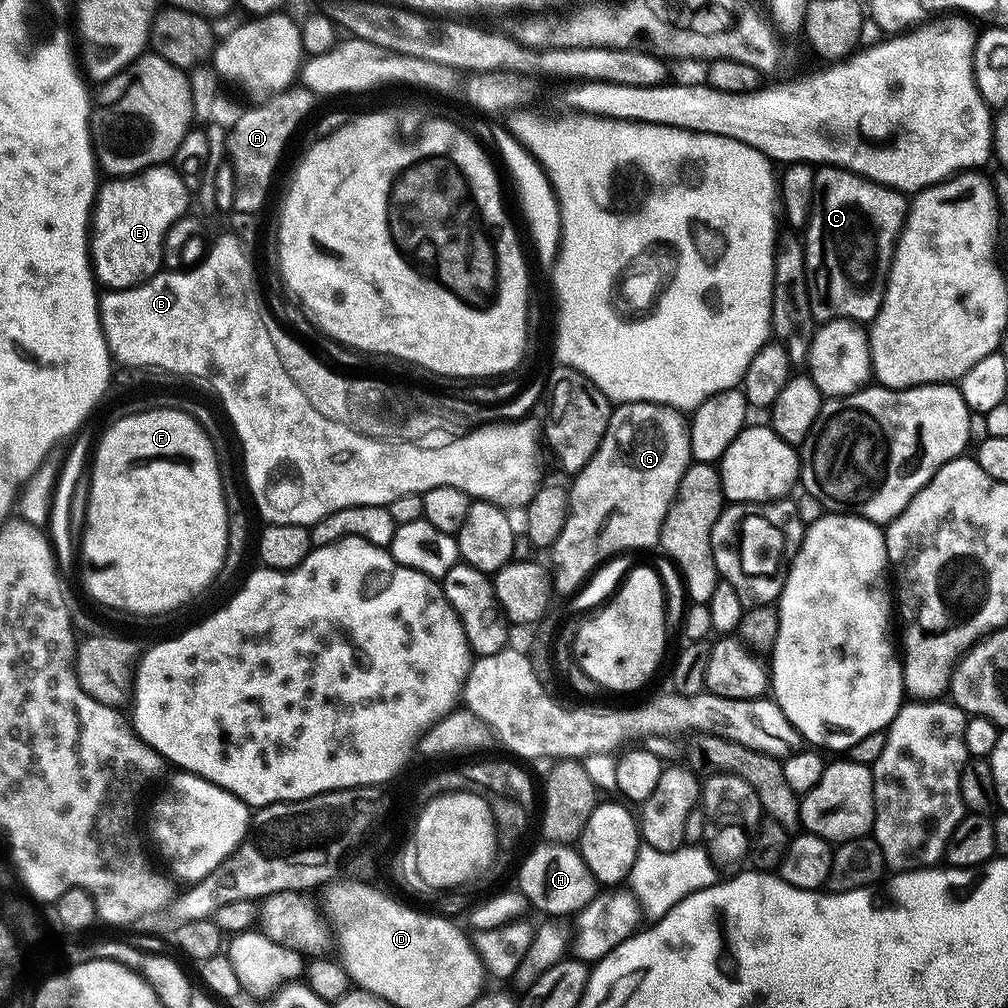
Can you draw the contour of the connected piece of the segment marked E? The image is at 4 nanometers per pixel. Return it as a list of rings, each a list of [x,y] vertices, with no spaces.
[[[168,166],[105,181],[99,185],[90,213],[92,270],[105,289],[135,288],[161,271],[166,234],[189,211],[189,185]]]

